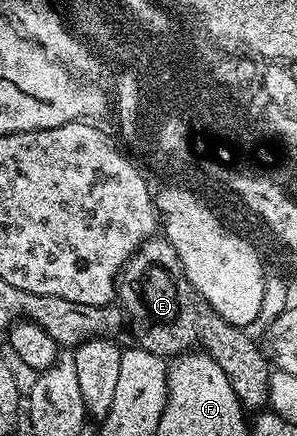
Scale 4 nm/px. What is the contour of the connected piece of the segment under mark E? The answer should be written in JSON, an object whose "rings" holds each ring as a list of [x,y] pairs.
{"rings":[[[153,237],[147,239],[139,251],[128,260],[118,280],[118,306],[124,313],[127,330],[132,330],[135,346],[146,349],[155,355],[175,357],[185,351],[199,348],[205,351],[218,365],[222,365],[222,373],[232,383],[234,393],[239,397],[240,404],[245,409],[264,409],[269,406],[268,378],[272,376],[273,368],[267,354],[243,331],[243,326],[228,323],[219,310],[213,309],[201,299],[200,295],[190,285],[186,273],[182,269],[182,261],[167,239]]]}

